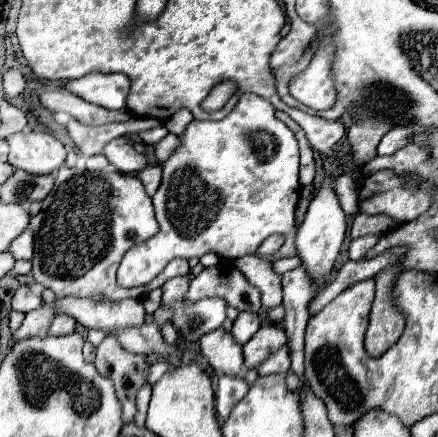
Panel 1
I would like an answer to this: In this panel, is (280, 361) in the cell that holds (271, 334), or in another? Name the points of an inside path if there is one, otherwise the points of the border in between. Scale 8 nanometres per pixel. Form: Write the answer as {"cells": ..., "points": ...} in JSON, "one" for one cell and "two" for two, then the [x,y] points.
{"cells":"two","points":[[257,369],[259,364],[262,364],[273,352],[277,352],[279,348],[282,348],[287,343]]}

